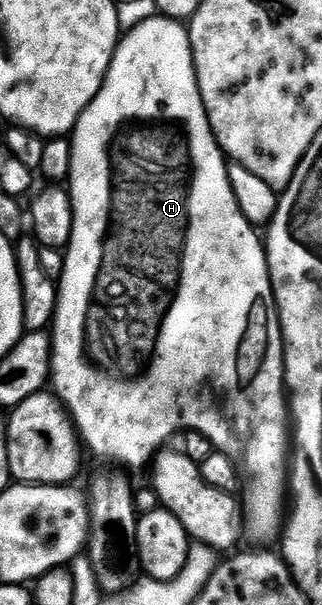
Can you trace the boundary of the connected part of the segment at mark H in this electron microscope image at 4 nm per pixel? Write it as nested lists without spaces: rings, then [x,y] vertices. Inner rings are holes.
[[[155,16],[144,20],[136,28],[125,31],[124,37],[119,41],[117,50],[114,51],[114,58],[110,61],[110,67],[106,73],[104,84],[100,92],[88,104],[88,108],[78,118],[72,131],[72,141],[70,142],[70,177],[68,179],[68,193],[70,204],[74,213],[74,223],[72,224],[72,236],[70,244],[64,251],[64,261],[62,263],[62,277],[57,283],[58,288],[58,310],[54,313],[52,323],[52,390],[59,402],[66,407],[81,441],[90,445],[90,450],[94,454],[99,454],[102,458],[111,458],[114,462],[123,462],[126,466],[142,466],[149,461],[149,458],[162,447],[173,436],[177,430],[195,430],[198,434],[203,434],[211,442],[213,449],[226,457],[240,468],[240,474],[247,478],[246,482],[246,506],[244,502],[244,538],[250,542],[270,542],[279,537],[284,526],[284,510],[282,514],[282,497],[288,494],[288,398],[284,393],[284,383],[286,380],[286,360],[284,357],[284,343],[282,340],[282,328],[278,325],[278,311],[274,305],[274,289],[270,283],[270,265],[266,263],[266,247],[259,231],[250,225],[250,221],[240,212],[240,204],[236,204],[236,196],[232,192],[230,183],[230,172],[227,159],[224,157],[218,141],[214,139],[212,128],[208,124],[206,109],[200,96],[198,87],[198,77],[194,71],[194,57],[190,47],[190,31],[181,21],[167,18],[165,16]]]

